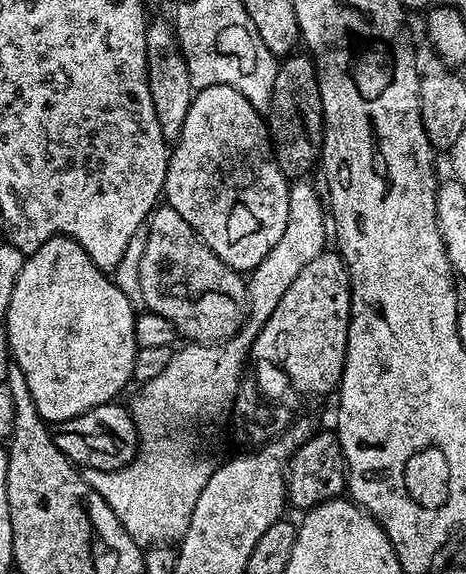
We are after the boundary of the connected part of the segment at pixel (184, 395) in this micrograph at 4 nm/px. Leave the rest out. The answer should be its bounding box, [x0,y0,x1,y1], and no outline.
[82,181,329,549]

